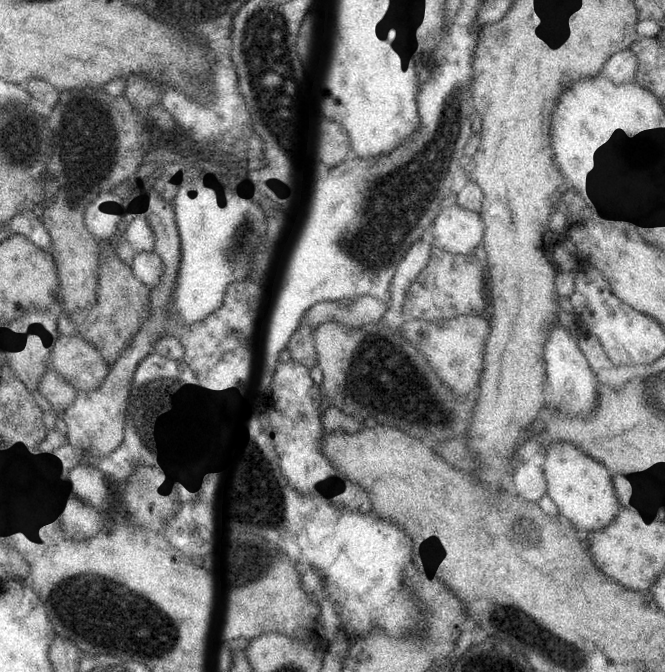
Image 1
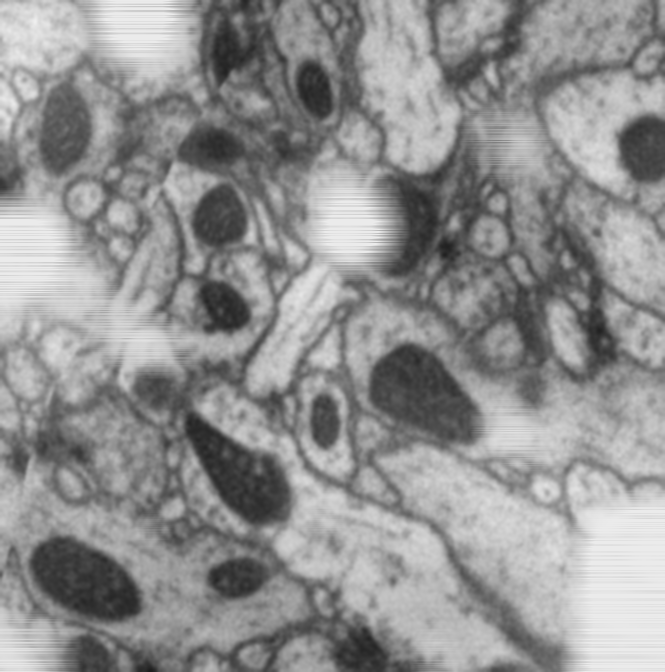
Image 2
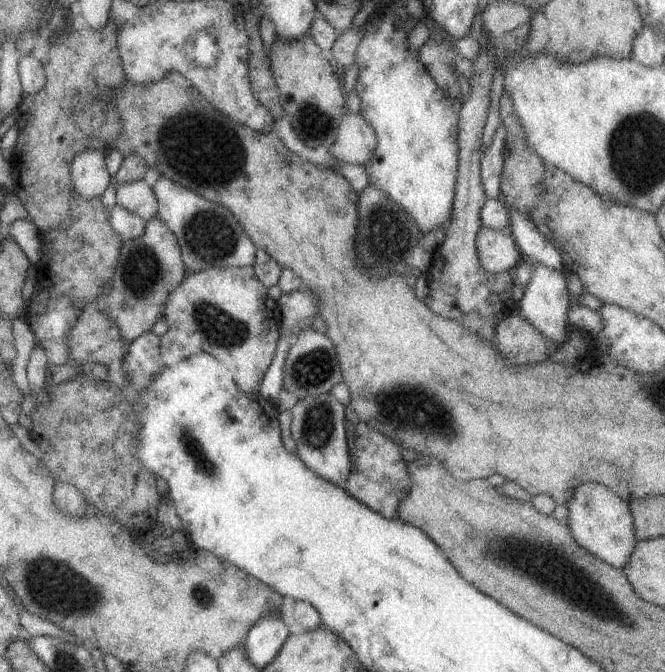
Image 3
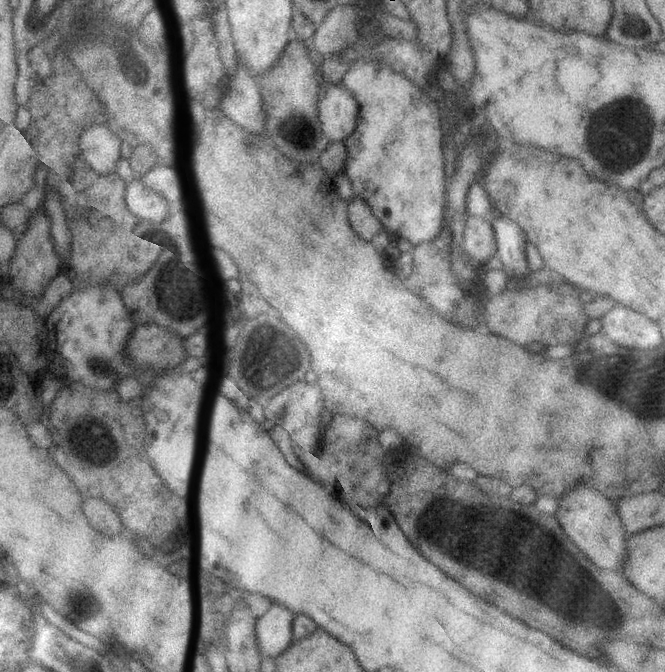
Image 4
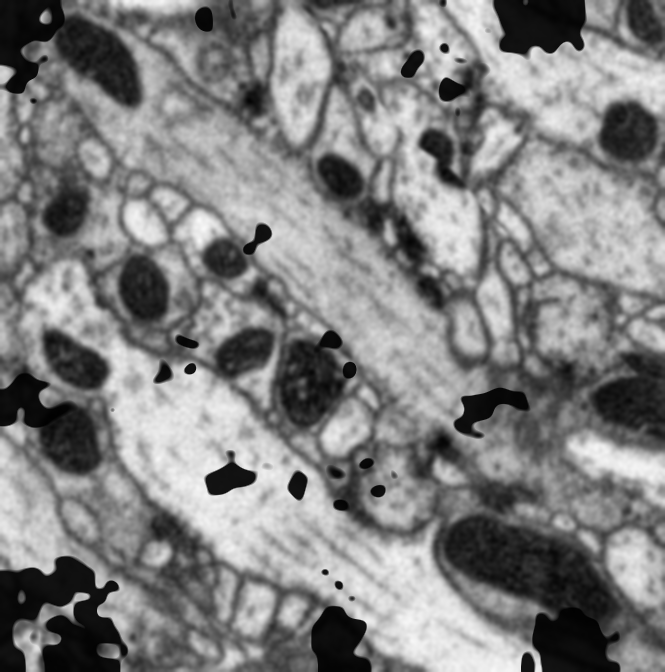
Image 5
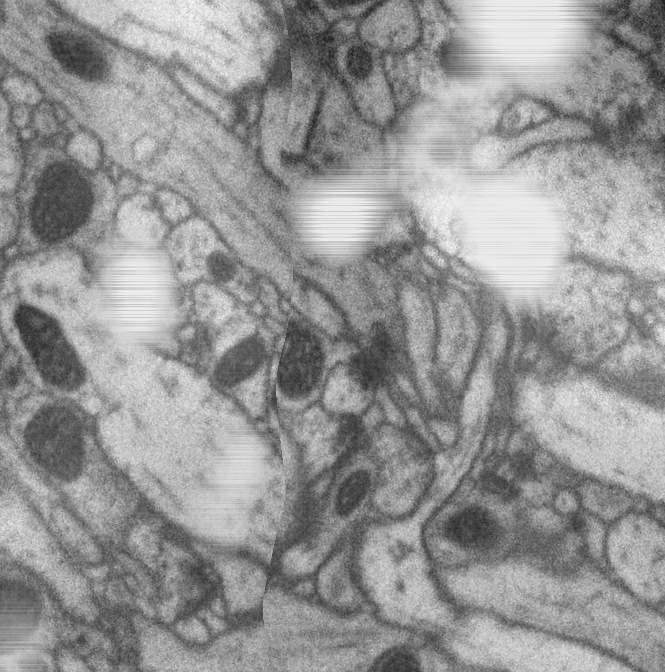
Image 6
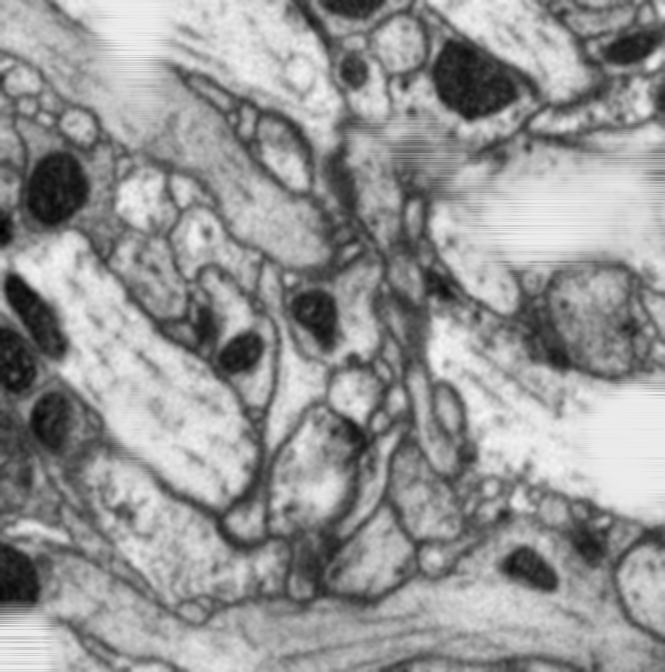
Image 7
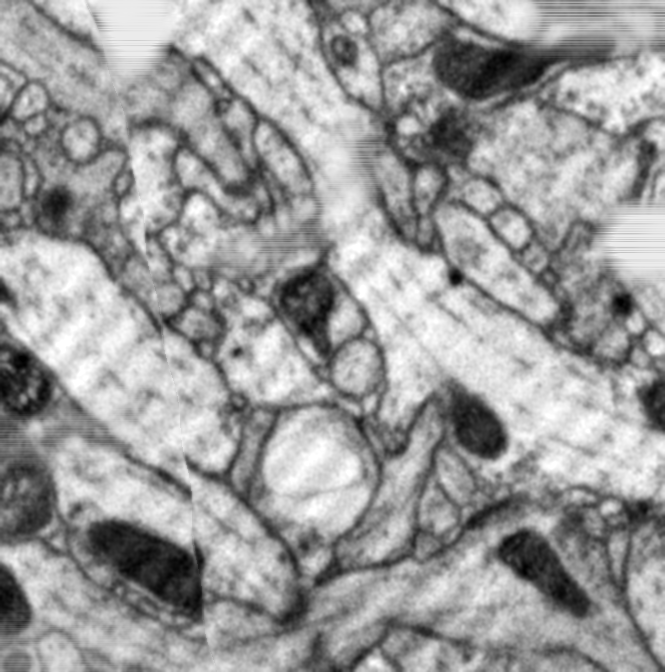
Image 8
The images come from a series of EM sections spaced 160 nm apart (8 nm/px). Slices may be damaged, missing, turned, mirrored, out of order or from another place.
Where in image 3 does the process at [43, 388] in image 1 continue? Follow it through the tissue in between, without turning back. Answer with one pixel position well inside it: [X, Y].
[0, 330]

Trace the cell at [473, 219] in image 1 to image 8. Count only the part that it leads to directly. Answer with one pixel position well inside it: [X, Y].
[509, 224]

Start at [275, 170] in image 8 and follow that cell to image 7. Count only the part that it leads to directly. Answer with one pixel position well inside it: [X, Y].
[282, 153]

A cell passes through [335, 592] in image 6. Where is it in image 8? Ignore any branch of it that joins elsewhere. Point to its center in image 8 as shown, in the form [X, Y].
[386, 531]

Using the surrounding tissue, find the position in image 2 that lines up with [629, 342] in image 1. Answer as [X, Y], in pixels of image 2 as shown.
[640, 347]

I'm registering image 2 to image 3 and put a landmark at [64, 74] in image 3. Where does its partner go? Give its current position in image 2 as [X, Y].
[58, 87]

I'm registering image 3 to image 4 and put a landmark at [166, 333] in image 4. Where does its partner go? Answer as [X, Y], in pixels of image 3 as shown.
[128, 321]

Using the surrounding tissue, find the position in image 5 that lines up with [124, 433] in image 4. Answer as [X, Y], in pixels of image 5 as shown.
[101, 432]

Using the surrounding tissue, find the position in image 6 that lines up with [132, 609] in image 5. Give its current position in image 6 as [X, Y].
[123, 613]

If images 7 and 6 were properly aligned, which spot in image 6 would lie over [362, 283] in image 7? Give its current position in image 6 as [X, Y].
[362, 268]

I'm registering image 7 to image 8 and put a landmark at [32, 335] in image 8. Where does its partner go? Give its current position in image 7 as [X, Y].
[28, 318]

